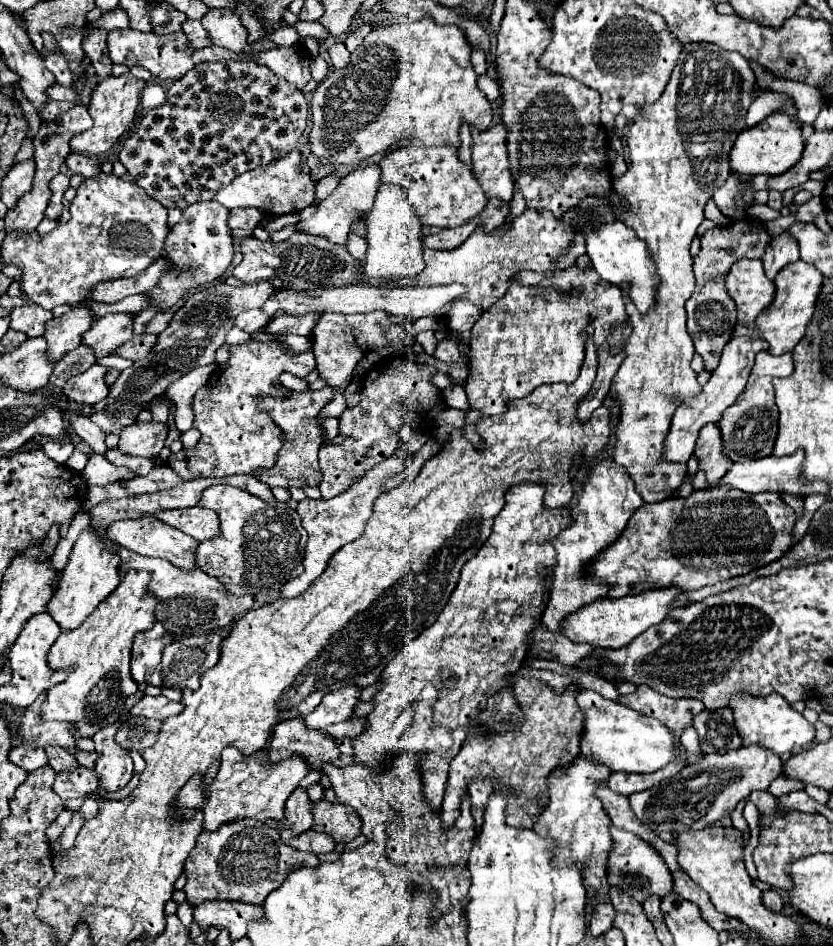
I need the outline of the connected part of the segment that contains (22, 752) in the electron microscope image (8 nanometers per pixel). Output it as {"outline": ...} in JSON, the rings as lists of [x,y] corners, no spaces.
{"outline":[[[19,744],[15,746],[15,750],[9,754],[9,760],[21,768],[25,768],[27,772],[33,772],[41,766],[47,764],[47,754],[45,748],[27,748],[27,744]]]}

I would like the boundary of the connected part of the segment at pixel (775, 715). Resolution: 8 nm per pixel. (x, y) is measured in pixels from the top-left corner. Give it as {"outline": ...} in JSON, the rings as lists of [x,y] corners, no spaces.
{"outline":[[[769,694],[765,698],[755,696],[733,696],[729,708],[735,716],[735,726],[739,730],[739,736],[743,738],[743,746],[763,746],[779,756],[785,752],[795,752],[801,748],[807,748],[815,738],[815,726],[807,722],[803,714],[799,714],[783,696]]]}

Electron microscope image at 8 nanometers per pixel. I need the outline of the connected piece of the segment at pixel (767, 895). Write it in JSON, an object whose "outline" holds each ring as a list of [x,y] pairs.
{"outline":[[[769,890],[763,892],[763,904],[767,904],[767,908],[771,908],[773,912],[779,912],[785,906],[785,898],[777,890]]]}

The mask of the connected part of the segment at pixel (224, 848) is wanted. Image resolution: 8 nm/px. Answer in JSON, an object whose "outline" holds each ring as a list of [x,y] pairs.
{"outline":[[[235,820],[235,824],[225,824],[219,832],[201,832],[197,836],[197,844],[185,860],[185,894],[193,906],[203,904],[203,900],[241,900],[263,906],[263,900],[303,860],[315,860],[315,866],[319,864],[315,854],[299,852],[285,844],[277,828],[259,824],[259,820]]]}

